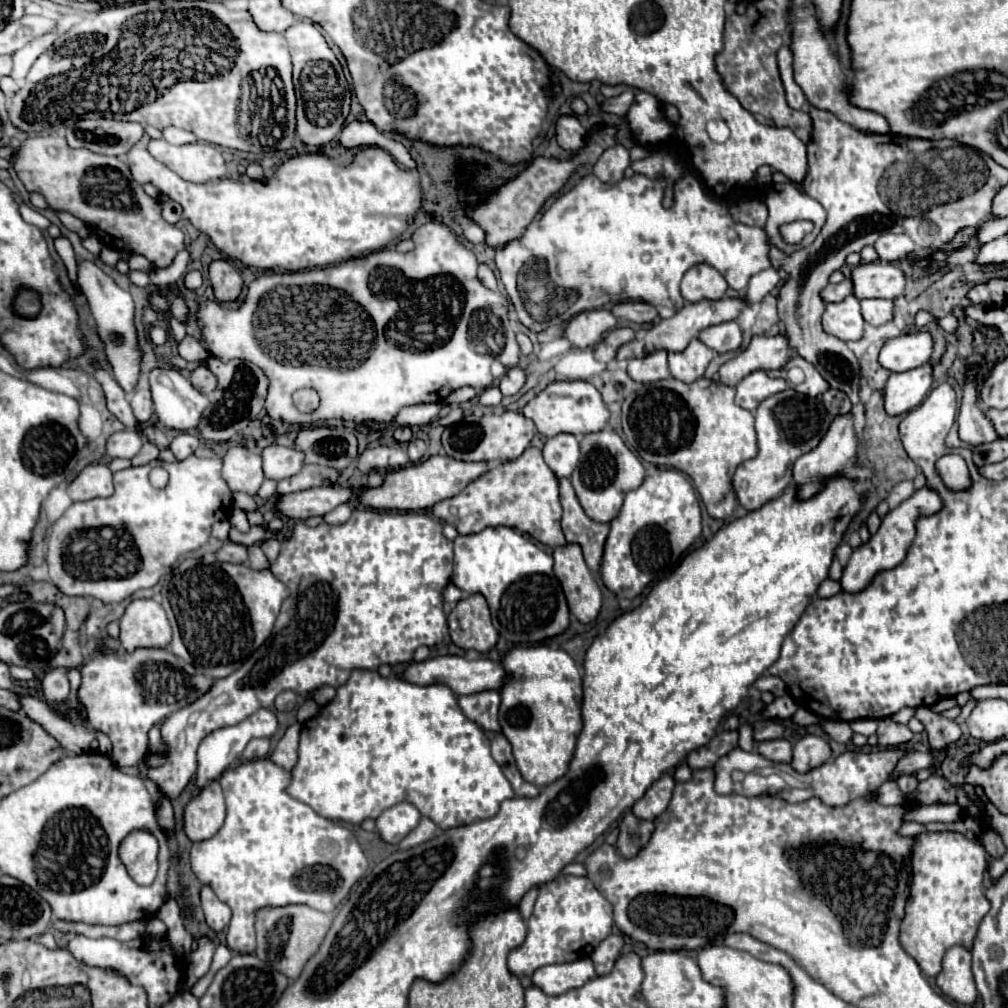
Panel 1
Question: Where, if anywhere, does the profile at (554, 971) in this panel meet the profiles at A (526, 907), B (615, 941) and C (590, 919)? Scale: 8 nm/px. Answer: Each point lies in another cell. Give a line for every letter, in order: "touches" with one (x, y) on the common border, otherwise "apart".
A: apart
B: touches (593, 966)
C: touches (559, 963)

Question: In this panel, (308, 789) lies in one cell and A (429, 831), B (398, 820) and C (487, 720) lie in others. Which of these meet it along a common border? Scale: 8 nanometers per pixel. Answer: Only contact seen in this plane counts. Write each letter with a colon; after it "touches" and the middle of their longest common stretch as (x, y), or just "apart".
A: touches (432, 821)
B: touches (399, 803)
C: touches (469, 717)

